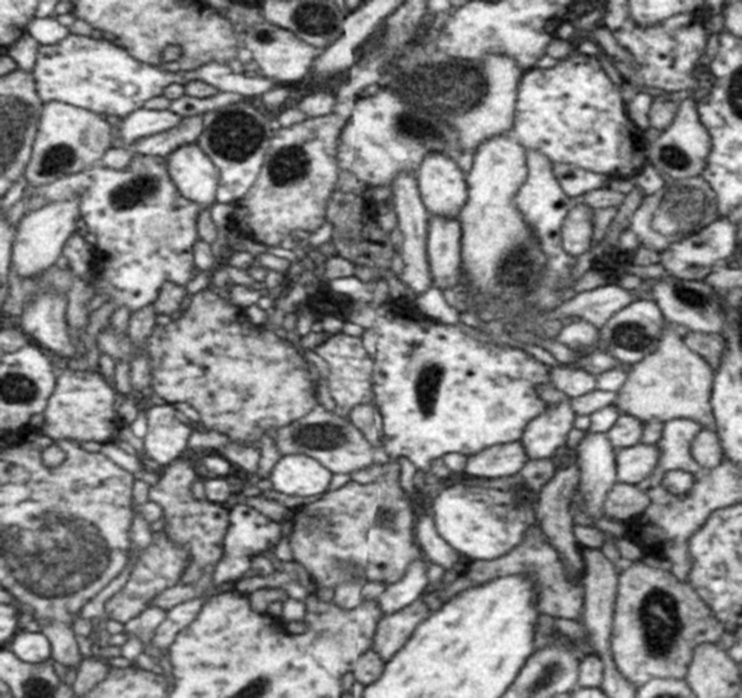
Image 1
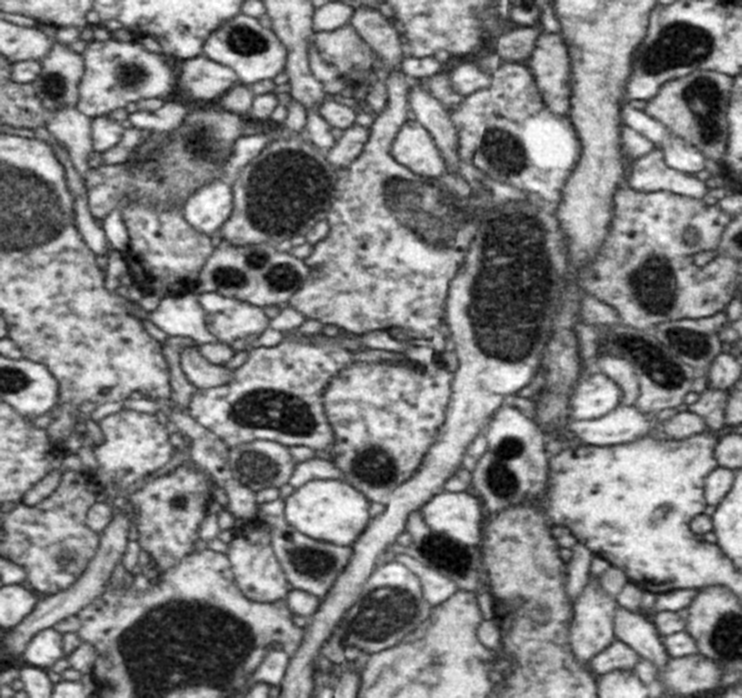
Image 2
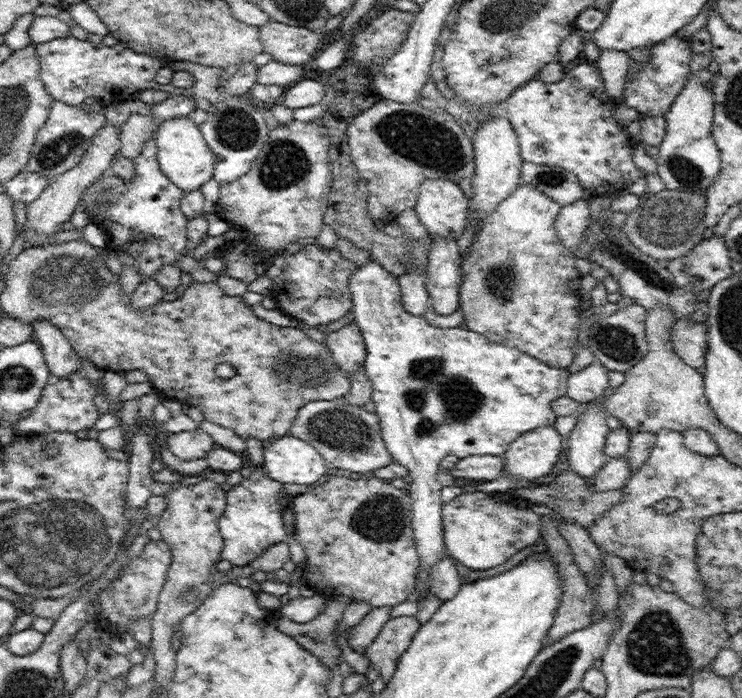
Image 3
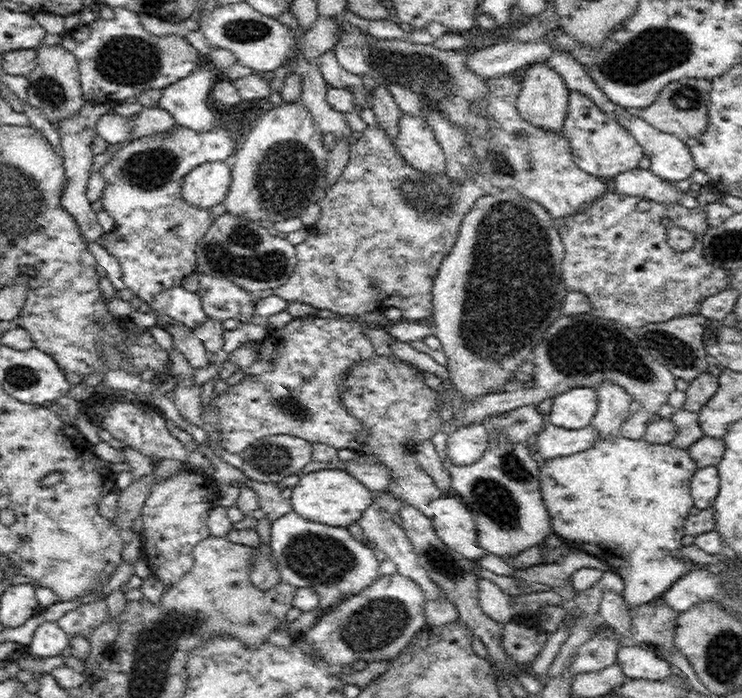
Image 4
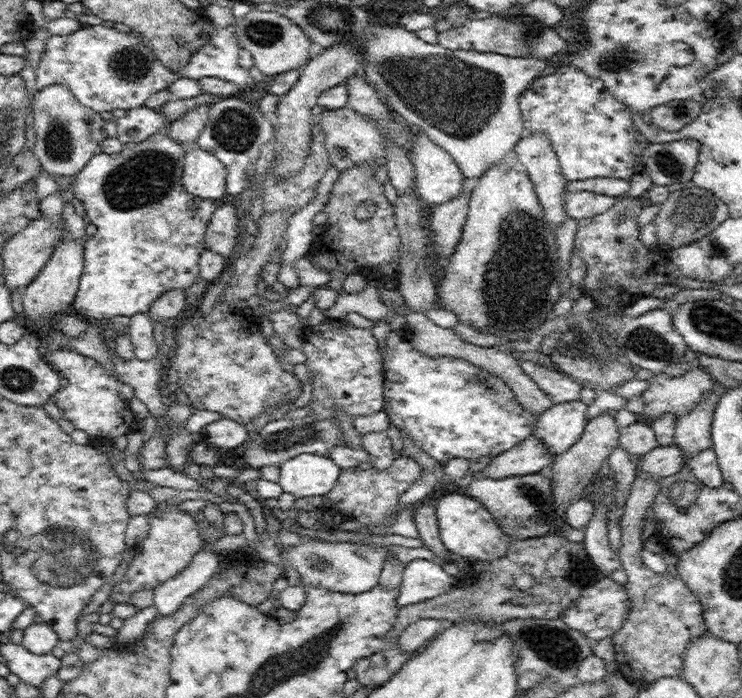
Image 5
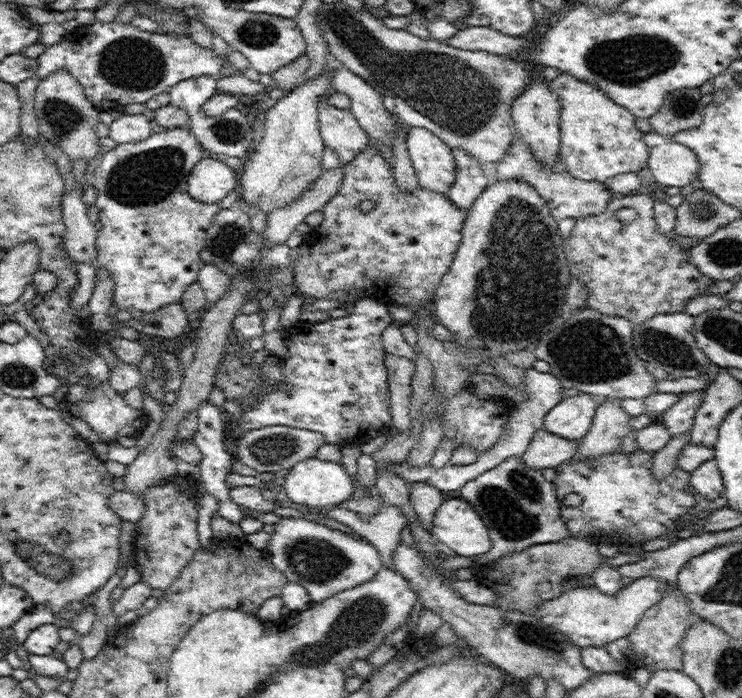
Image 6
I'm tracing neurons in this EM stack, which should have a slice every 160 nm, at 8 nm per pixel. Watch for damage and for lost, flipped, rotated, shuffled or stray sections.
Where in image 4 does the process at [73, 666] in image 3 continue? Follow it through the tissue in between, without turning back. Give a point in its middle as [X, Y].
[59, 539]

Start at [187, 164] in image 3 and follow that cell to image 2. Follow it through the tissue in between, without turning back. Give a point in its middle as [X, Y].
[213, 203]

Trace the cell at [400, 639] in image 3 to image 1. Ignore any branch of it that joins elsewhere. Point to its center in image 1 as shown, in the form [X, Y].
[394, 630]

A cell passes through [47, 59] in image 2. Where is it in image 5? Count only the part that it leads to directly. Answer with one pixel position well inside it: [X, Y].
[69, 134]

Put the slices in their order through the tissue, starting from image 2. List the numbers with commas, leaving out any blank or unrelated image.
2, 4, 6, 5, 1, 3

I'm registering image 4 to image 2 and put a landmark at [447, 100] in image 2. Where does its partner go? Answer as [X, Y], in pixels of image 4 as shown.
[444, 87]

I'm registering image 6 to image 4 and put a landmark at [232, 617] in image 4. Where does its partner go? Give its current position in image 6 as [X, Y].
[227, 613]

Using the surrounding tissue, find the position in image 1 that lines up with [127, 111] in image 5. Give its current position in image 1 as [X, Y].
[127, 119]

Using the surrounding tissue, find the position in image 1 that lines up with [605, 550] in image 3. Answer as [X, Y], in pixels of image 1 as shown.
[605, 542]

